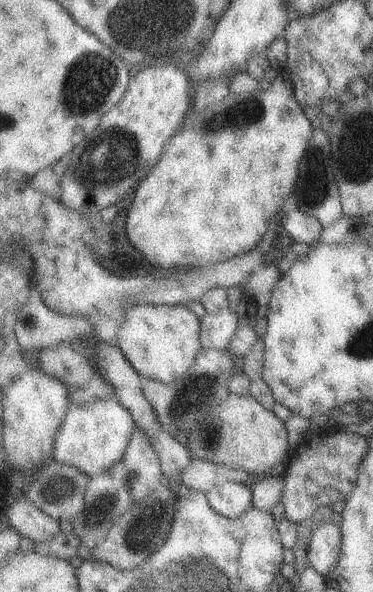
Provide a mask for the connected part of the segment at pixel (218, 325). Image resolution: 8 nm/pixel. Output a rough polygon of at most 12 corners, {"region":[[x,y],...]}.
{"region":[[239,311],[207,313],[204,347],[229,350],[241,326]]}

